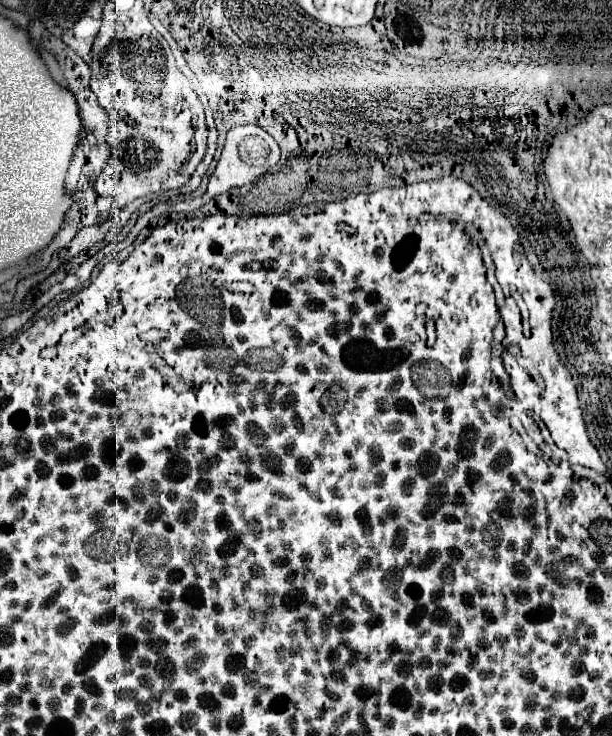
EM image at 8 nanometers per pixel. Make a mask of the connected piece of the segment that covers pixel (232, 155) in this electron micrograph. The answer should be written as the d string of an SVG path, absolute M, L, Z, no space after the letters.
M235 125L235 127L231 127L227 133L227 139L225 139L221 157L217 161L217 167L209 177L207 191L197 199L180 202L180 213L192 213L207 204L207 201L211 201L215 195L225 193L231 187L241 187L241 185L255 181L259 175L263 175L269 169L279 165L279 153L281 151L279 151L277 141L267 131L263 131L261 127L257 127L257 125Z

